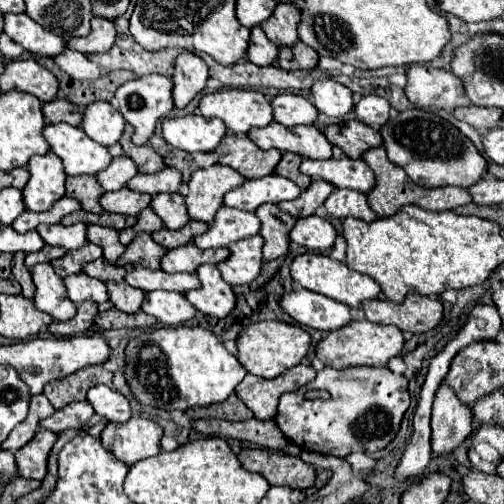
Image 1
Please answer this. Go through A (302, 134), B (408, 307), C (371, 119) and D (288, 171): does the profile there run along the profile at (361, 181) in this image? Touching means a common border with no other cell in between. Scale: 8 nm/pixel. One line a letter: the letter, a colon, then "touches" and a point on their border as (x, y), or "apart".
A: touches (317, 159)
B: apart
C: apart
D: touches (302, 172)

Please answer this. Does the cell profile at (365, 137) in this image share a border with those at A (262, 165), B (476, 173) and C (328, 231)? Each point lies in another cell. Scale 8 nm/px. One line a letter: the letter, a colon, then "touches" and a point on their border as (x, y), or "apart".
A: apart
B: touches (381, 137)
C: apart

